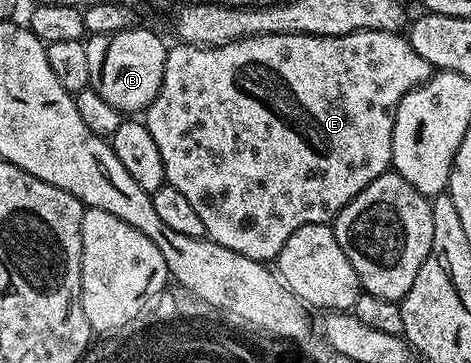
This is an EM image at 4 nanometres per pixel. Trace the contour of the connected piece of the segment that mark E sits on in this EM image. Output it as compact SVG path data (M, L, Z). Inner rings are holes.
M364 31L363 33L340 35L339 37L317 37L316 35L304 35L303 33L281 33L280 35L249 37L243 41L233 41L227 45L215 45L213 47L199 47L196 45L183 45L181 43L175 44L175 46L175 49L173 46L166 54L164 79L162 80L160 91L156 95L154 102L144 111L144 124L148 127L152 139L156 139L156 147L160 147L160 159L164 163L166 184L180 191L180 195L184 195L184 199L188 199L188 203L192 203L192 211L196 211L196 215L200 215L200 219L206 228L205 236L209 240L216 242L220 247L228 247L228 251L236 251L248 259L263 263L273 262L277 258L279 251L281 251L288 239L288 235L292 235L292 231L296 231L305 225L325 225L333 222L334 218L338 216L338 212L353 197L360 195L360 191L364 191L364 187L368 187L368 183L372 183L372 179L376 179L381 173L387 172L391 168L392 162L390 156L392 155L394 113L398 110L400 99L404 99L404 95L408 95L408 91L412 91L417 85L423 85L432 76L432 66L428 63L428 59L420 59L420 55L416 55L416 51L410 46L410 42L405 36L397 33L385 33L384 31Z

